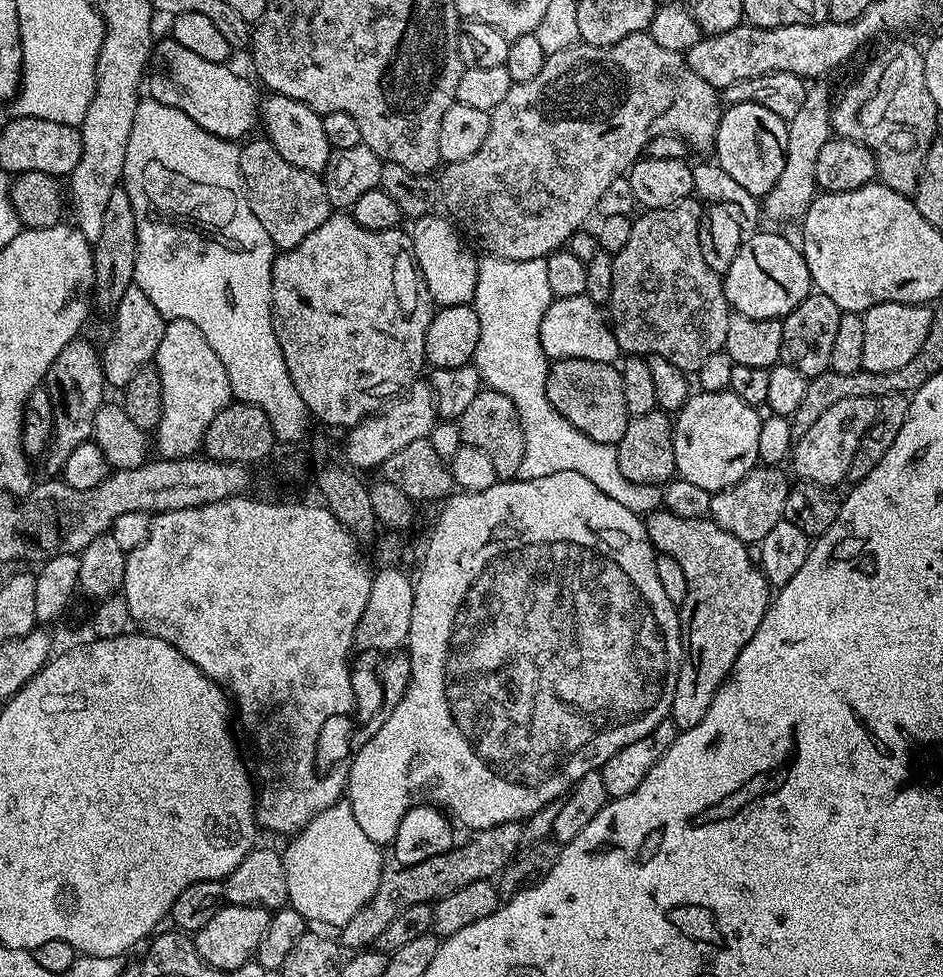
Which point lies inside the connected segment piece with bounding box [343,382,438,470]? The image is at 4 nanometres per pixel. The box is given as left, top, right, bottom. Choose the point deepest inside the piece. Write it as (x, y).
(412, 416)

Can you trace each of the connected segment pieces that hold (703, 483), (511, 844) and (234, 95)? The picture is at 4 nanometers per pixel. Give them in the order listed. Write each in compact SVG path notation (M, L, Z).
M731 390L723 392L701 392L689 395L688 401L680 407L679 412L675 413L674 423L672 425L672 437L674 438L674 462L676 463L676 471L679 479L684 479L686 483L692 484L693 489L701 488L707 492L721 492L723 488L734 486L734 482L738 482L745 476L750 469L757 467L759 461L758 454L758 434L762 421L762 416L757 409L751 408L746 402L742 402L742 398L738 398Z
M515 820L505 824L495 824L492 828L481 828L473 831L472 836L465 844L457 843L449 852L435 855L434 858L426 858L426 862L417 864L408 864L398 866L391 870L385 871L378 882L378 890L346 922L344 927L339 929L338 940L345 949L364 950L369 946L375 945L378 934L402 914L402 910L410 910L410 906L419 904L435 905L436 901L454 894L454 890L462 890L462 886L470 886L470 882L479 880L492 880L499 877L508 865L508 861L516 859L522 848L522 828Z
M157 39L152 49L152 58L148 62L146 92L159 104L182 110L182 114L194 118L202 130L223 140L240 142L258 124L257 85L228 67L227 63L219 64L201 58L191 50L186 50L186 46L177 40Z

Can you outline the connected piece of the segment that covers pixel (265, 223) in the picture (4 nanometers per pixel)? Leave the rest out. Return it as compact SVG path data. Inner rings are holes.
M249 139L240 150L244 193L250 202L250 210L254 210L266 234L270 234L270 242L280 250L296 248L306 234L314 234L314 230L333 215L332 203L326 198L326 186L317 173L298 170L298 166L286 162L286 158L274 150L269 140L259 139Z

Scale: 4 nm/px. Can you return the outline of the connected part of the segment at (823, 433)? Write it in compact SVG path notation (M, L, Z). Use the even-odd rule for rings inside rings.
M842 398L835 406L830 406L801 440L795 441L790 453L791 471L799 479L809 480L815 484L837 486L848 480L848 471L856 457L862 438L870 430L876 413L876 400L870 398Z

